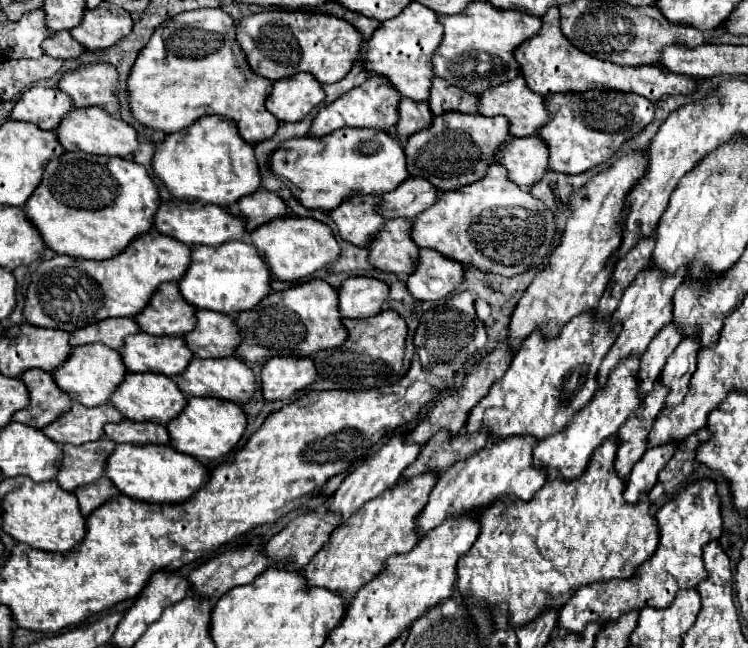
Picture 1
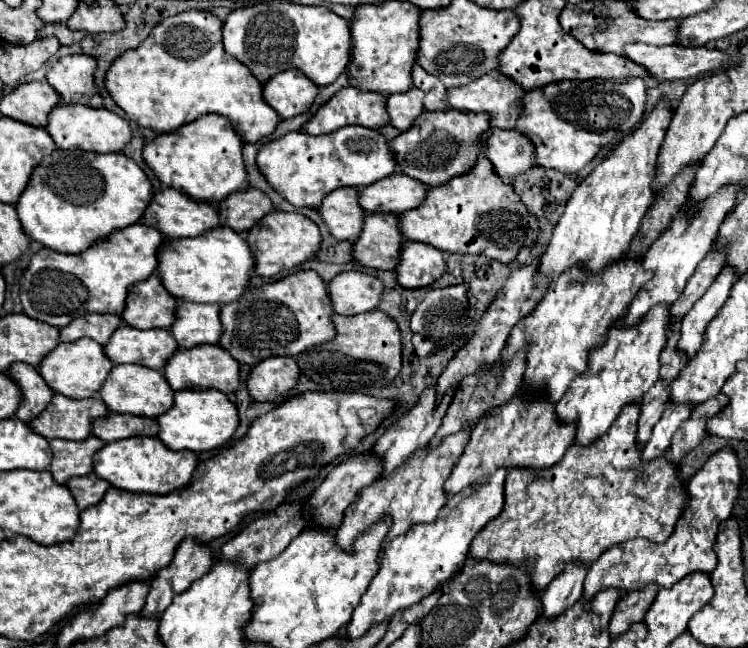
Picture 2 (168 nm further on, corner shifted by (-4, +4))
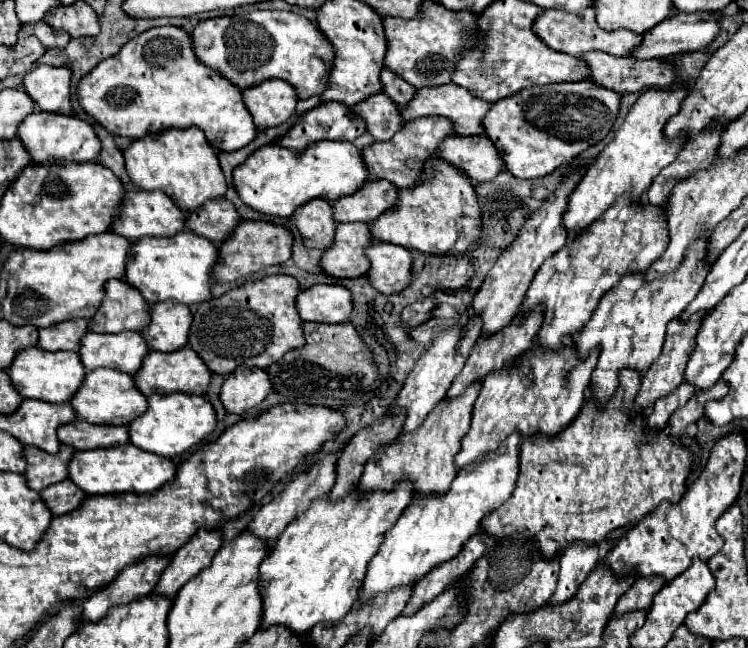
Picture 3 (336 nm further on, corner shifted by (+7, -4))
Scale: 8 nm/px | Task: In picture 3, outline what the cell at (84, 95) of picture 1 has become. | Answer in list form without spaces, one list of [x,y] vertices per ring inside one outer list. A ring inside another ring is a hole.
[[[37,66],[23,78],[25,92],[43,112],[55,114],[73,114],[71,108],[71,72],[67,68],[55,66]]]

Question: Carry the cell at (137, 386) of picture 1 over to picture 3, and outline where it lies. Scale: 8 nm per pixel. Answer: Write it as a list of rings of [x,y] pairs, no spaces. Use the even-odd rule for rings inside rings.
[[[97,368],[85,374],[85,382],[81,384],[81,390],[71,398],[71,406],[79,420],[85,420],[89,424],[121,426],[121,424],[129,424],[133,418],[141,416],[147,410],[147,398],[135,388],[133,376],[111,368]]]

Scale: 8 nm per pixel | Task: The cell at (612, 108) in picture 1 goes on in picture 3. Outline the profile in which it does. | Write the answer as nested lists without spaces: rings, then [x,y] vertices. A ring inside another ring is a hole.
[[[591,80],[581,82],[559,82],[547,86],[533,86],[529,90],[521,90],[511,98],[497,100],[489,114],[485,116],[485,136],[497,146],[505,168],[515,178],[539,178],[551,174],[555,168],[569,164],[583,150],[605,138],[619,114],[621,96],[613,90],[595,86]]]

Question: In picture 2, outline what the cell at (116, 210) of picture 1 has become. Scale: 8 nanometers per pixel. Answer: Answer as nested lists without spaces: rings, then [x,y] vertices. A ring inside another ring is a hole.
[[[54,150],[42,164],[32,172],[30,186],[24,190],[20,200],[16,202],[18,218],[22,222],[24,232],[40,242],[46,248],[52,248],[62,254],[80,254],[88,250],[88,246],[108,238],[112,232],[122,230],[124,226],[136,224],[148,202],[152,200],[152,184],[146,172],[132,162],[132,158],[124,158],[124,154],[92,154],[82,150]]]

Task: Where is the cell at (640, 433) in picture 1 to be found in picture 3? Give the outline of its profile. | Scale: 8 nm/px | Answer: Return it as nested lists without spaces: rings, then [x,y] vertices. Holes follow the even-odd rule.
[[[693,314],[693,318],[689,318],[689,322],[681,322],[681,316],[677,316],[673,322],[669,322],[663,350],[661,350],[657,362],[653,362],[653,366],[649,366],[649,370],[643,374],[641,390],[639,390],[637,398],[635,398],[639,410],[647,410],[655,400],[667,396],[671,390],[675,390],[681,384],[681,380],[683,380],[681,374],[685,372],[685,362],[687,362],[689,350],[691,350],[691,338],[695,338],[703,316],[705,314]]]

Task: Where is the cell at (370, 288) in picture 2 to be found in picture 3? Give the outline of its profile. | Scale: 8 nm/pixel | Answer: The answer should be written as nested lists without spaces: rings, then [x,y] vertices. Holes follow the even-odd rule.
[[[315,284],[297,296],[297,312],[307,322],[341,324],[349,320],[351,308],[351,292],[339,284]]]

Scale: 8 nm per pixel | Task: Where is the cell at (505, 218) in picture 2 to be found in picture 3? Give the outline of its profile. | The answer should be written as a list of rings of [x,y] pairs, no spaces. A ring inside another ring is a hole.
[[[441,158],[425,162],[417,186],[399,190],[397,196],[397,204],[369,226],[371,236],[377,242],[391,242],[423,254],[465,254],[481,236],[479,204],[469,178]]]

